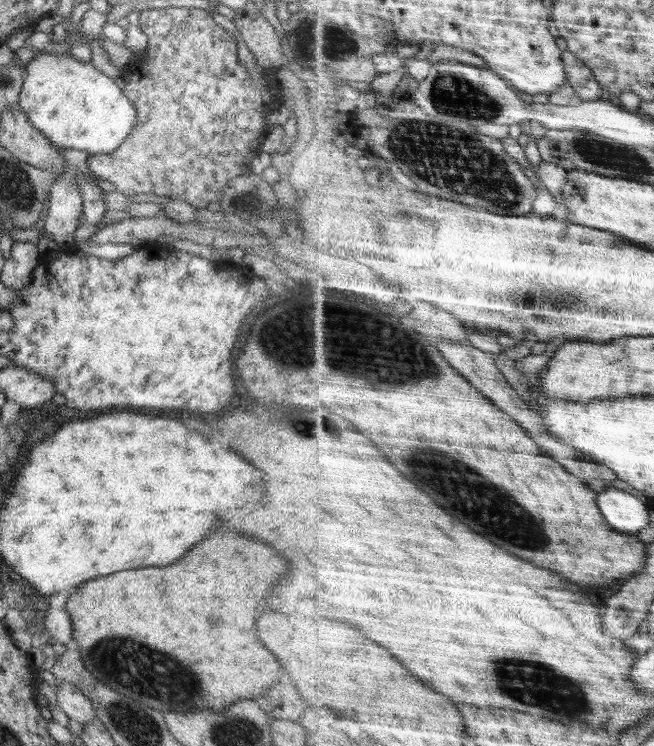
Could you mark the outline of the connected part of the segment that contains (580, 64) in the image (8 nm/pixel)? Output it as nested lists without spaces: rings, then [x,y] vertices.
[[[570,50],[564,52],[569,84],[574,88],[576,96],[586,100],[598,100],[602,96],[601,82],[596,78],[591,66],[577,58]]]

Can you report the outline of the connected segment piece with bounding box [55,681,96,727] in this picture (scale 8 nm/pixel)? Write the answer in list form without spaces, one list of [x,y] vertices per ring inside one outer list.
[[[58,681],[55,693],[57,705],[69,718],[79,722],[82,727],[96,717],[91,701],[73,684],[66,681]]]

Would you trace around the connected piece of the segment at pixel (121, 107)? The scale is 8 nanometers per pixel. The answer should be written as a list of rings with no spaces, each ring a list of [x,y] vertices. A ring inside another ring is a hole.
[[[41,52],[25,66],[18,108],[50,142],[65,149],[95,154],[113,153],[130,134],[137,112],[128,97],[90,62],[80,62],[70,54]]]

